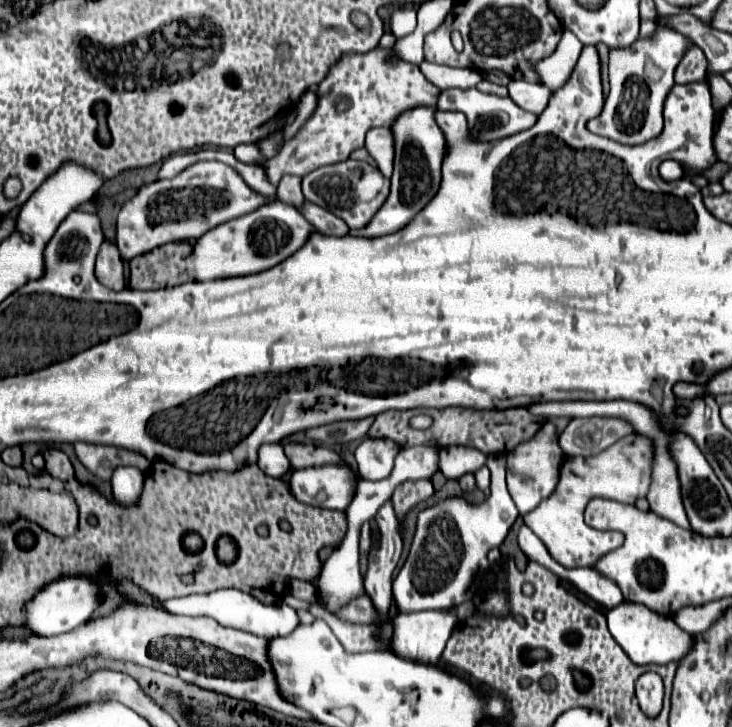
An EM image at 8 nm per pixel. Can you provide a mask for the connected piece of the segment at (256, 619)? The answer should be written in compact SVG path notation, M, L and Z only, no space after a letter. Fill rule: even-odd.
M224 588L214 592L214 620L222 626L230 626L236 630L246 630L250 634L258 634L264 638L276 638L276 636L288 636L300 626L298 612L288 606L286 602L274 602L274 604L262 604L258 598L254 598L248 592L236 590L236 588Z

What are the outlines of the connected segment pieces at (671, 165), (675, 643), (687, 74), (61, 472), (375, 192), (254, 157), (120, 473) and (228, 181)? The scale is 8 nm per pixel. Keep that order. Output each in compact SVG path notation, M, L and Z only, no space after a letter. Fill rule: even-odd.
M666 160L664 164L660 164L660 176L664 180L678 180L682 174L684 174L682 166L678 162L674 162L674 160Z
M622 602L620 606L608 610L608 628L614 640L622 646L622 650L628 654L628 658L634 664L668 664L668 662L678 662L682 656L686 656L692 646L694 638L680 630L670 616L662 616L658 612L652 612L644 604L632 604L632 602Z
M694 46L682 58L682 64L676 68L676 84L692 84L692 82L706 82L706 56L704 52Z
M50 448L46 454L44 454L44 460L46 460L46 472L52 476L52 478L58 478L58 480L70 480L74 478L74 468L68 460L68 456L56 448Z
M348 158L346 162L322 166L310 172L310 176L302 178L302 192L310 202L334 212L350 228L362 228L366 226L366 222L372 220L372 216L388 198L390 180L384 177L378 168L370 167L366 162L356 162Z
M238 144L234 148L234 156L246 164L264 164L264 160L262 160L262 156L254 144Z
M134 466L116 468L112 476L112 494L114 500L122 506L138 504L144 488L144 474Z
M196 162L170 180L156 180L150 186L142 186L134 198L122 204L116 220L116 246L122 260L132 260L166 242L196 240L210 228L254 212L272 200L278 198L254 192L234 168L222 162Z

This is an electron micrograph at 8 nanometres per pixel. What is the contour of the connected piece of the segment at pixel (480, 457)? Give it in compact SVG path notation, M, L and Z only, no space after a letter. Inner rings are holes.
M448 446L439 448L439 471L446 478L458 480L466 472L476 472L486 464L486 454L476 448L466 446Z

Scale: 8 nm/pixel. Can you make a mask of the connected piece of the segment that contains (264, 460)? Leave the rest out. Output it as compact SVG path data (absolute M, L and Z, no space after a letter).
M264 444L258 450L258 466L262 472L274 478L284 478L290 472L290 462L284 458L284 448L282 444Z

